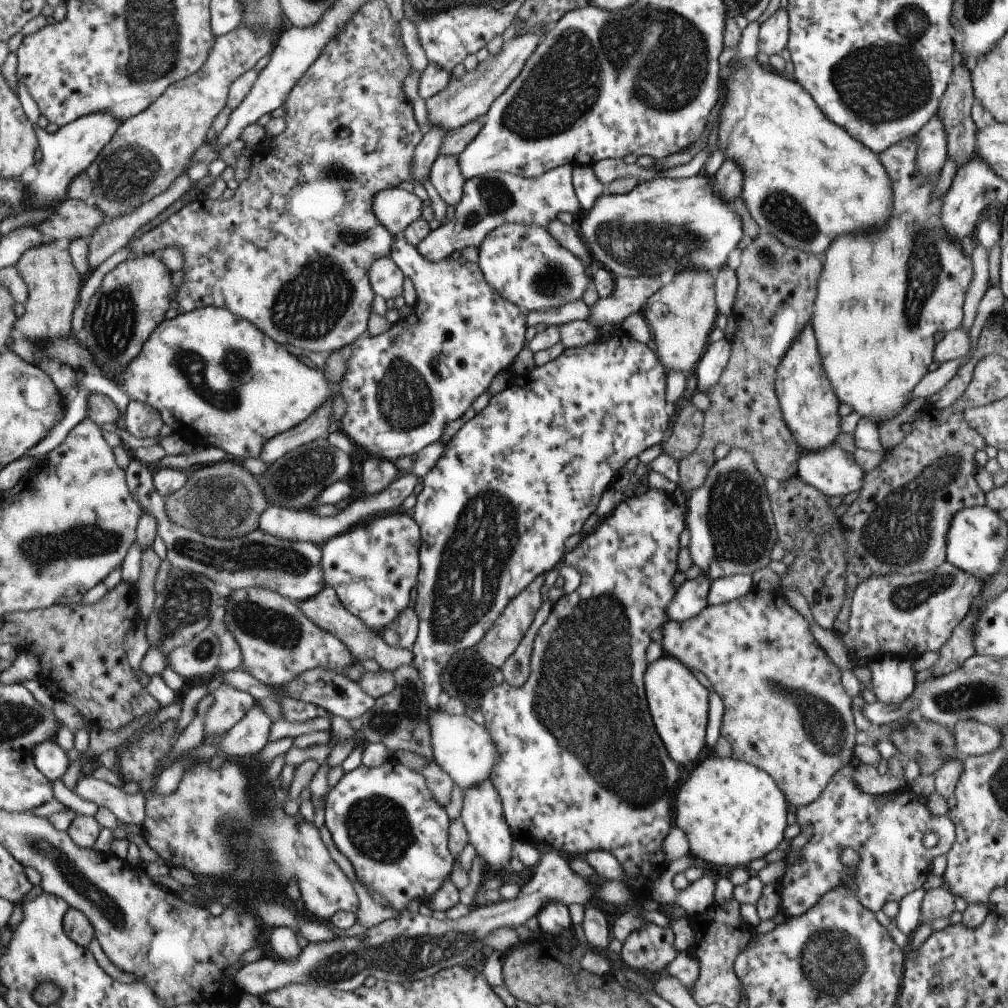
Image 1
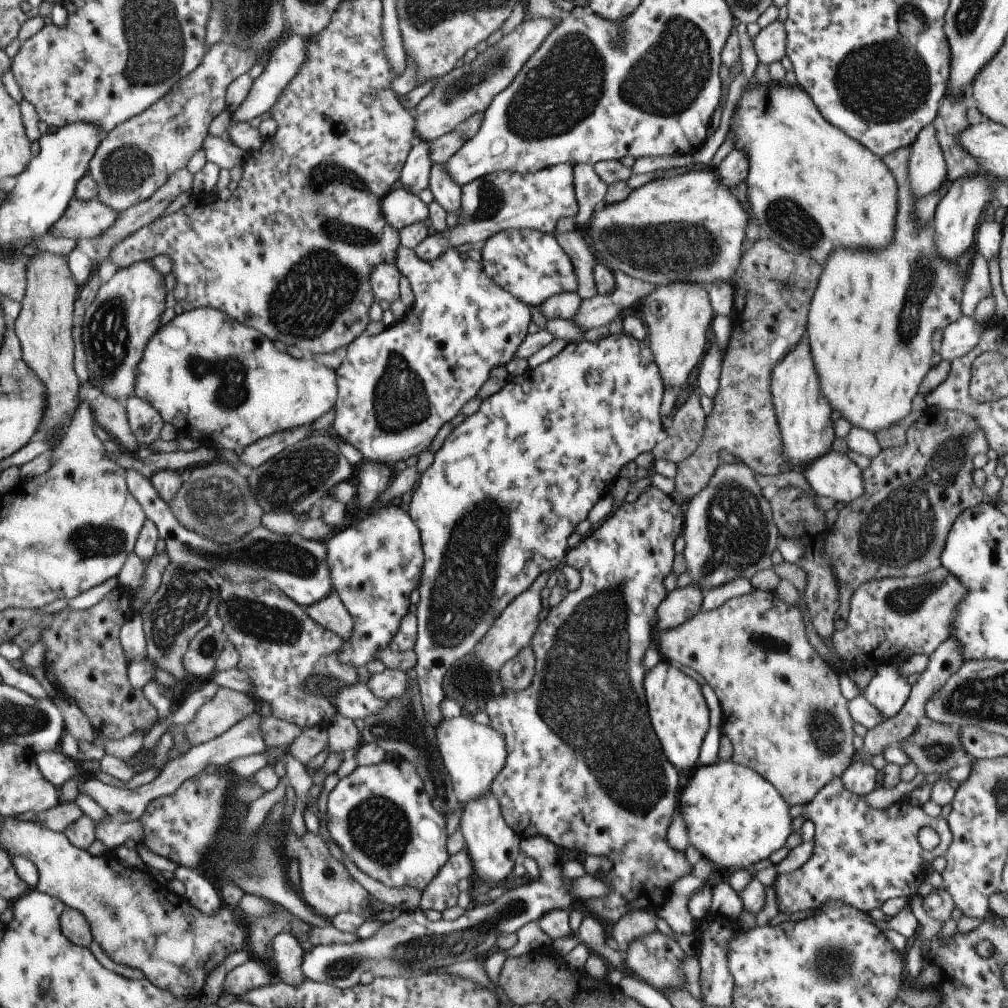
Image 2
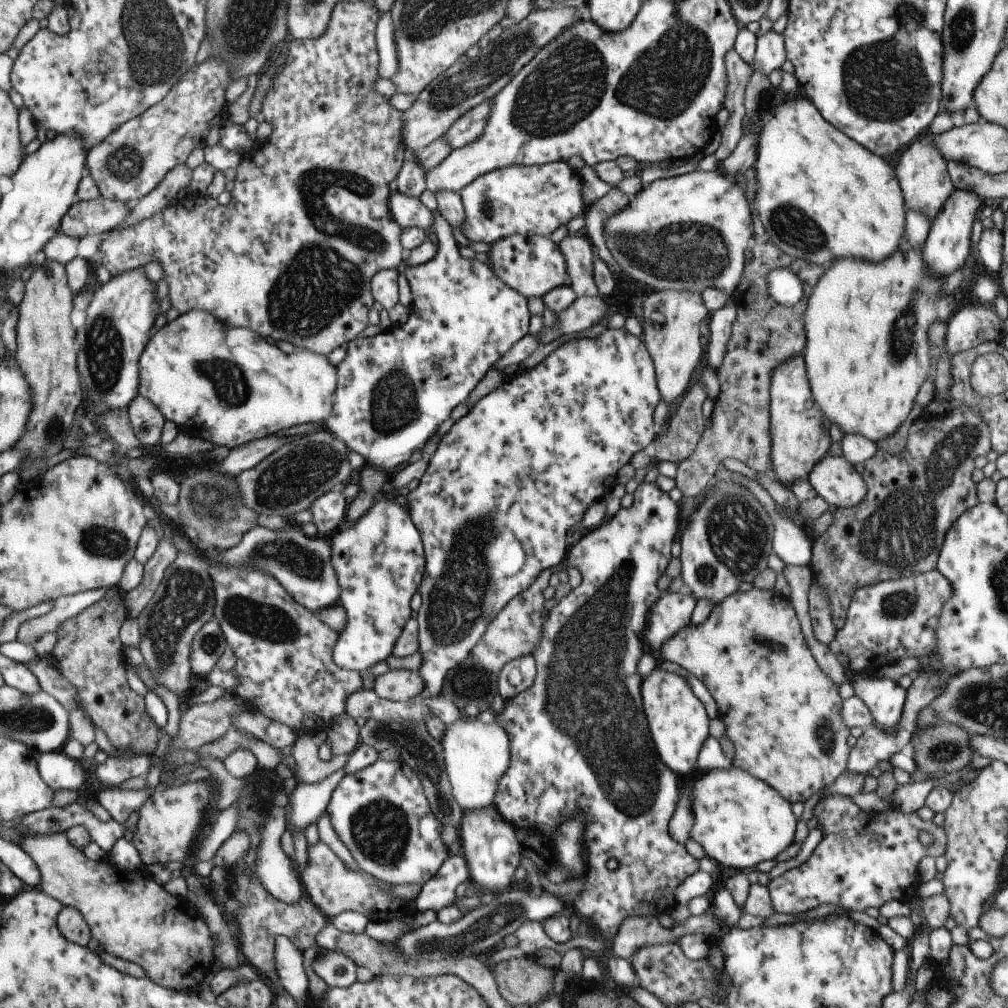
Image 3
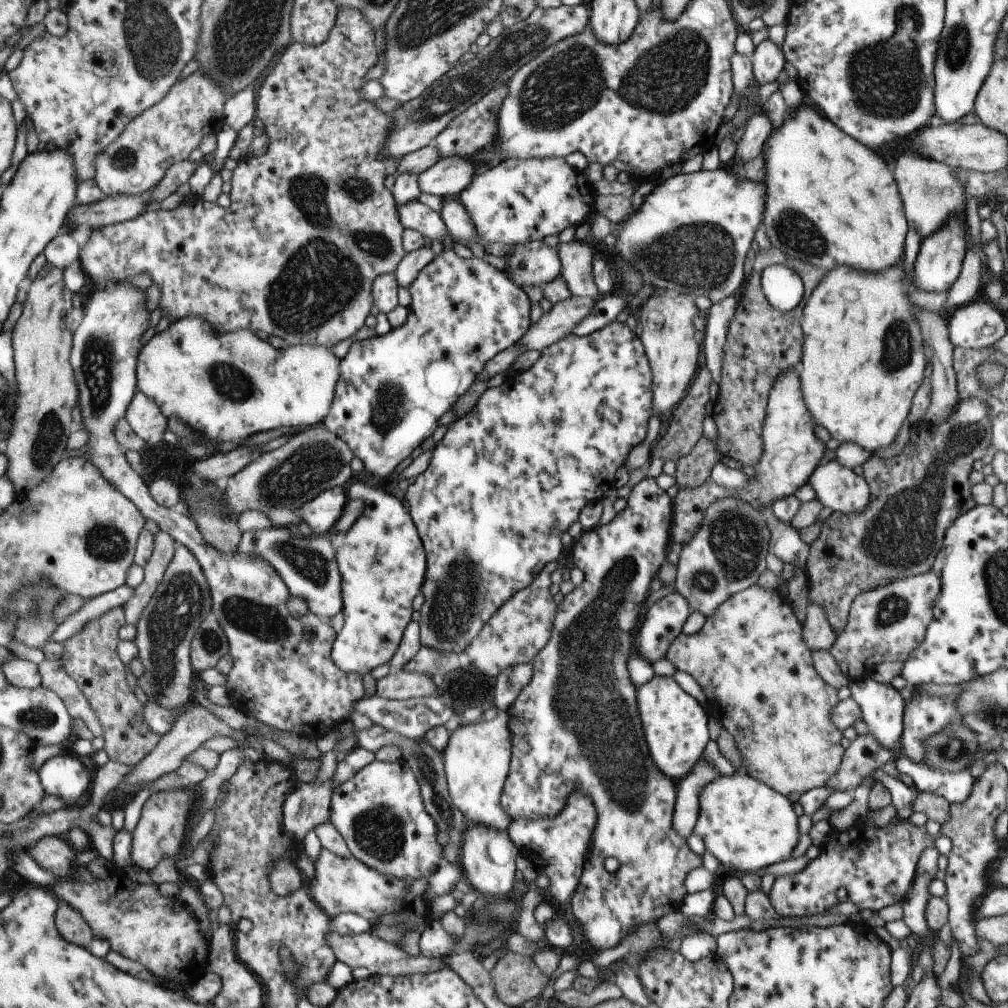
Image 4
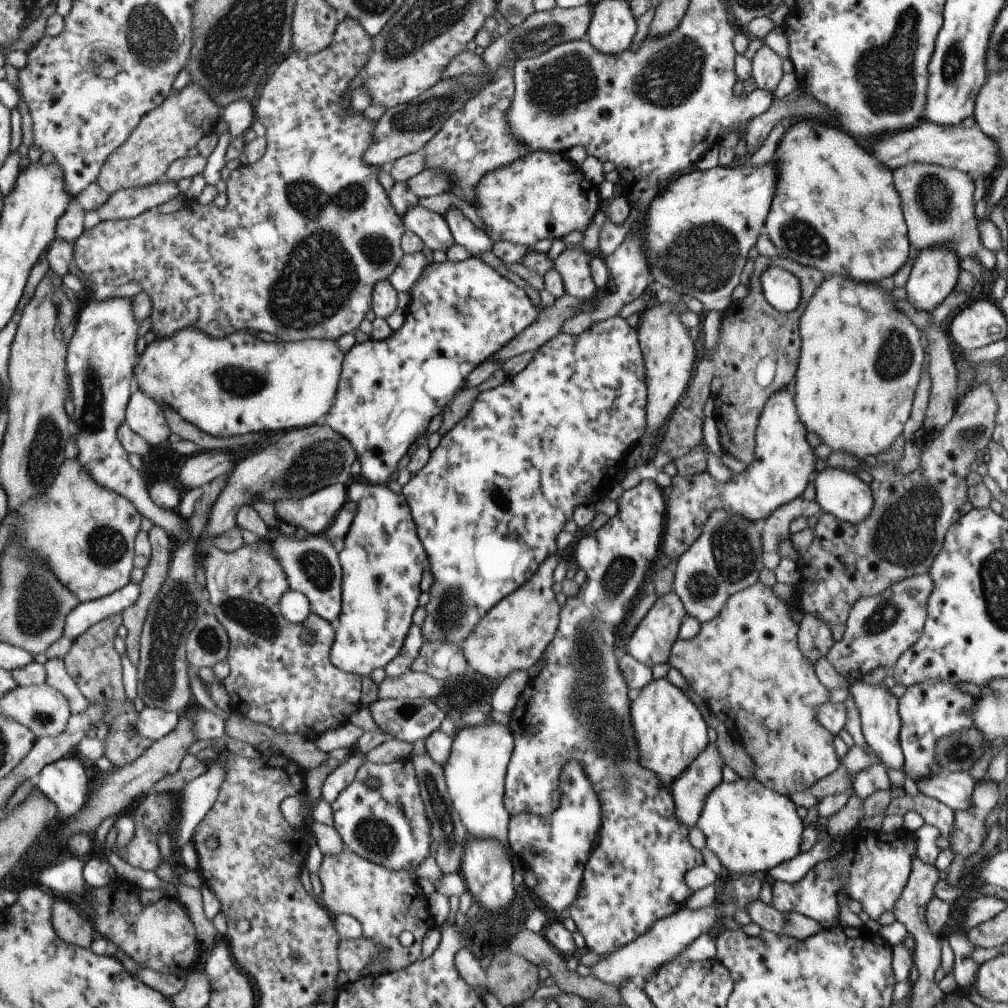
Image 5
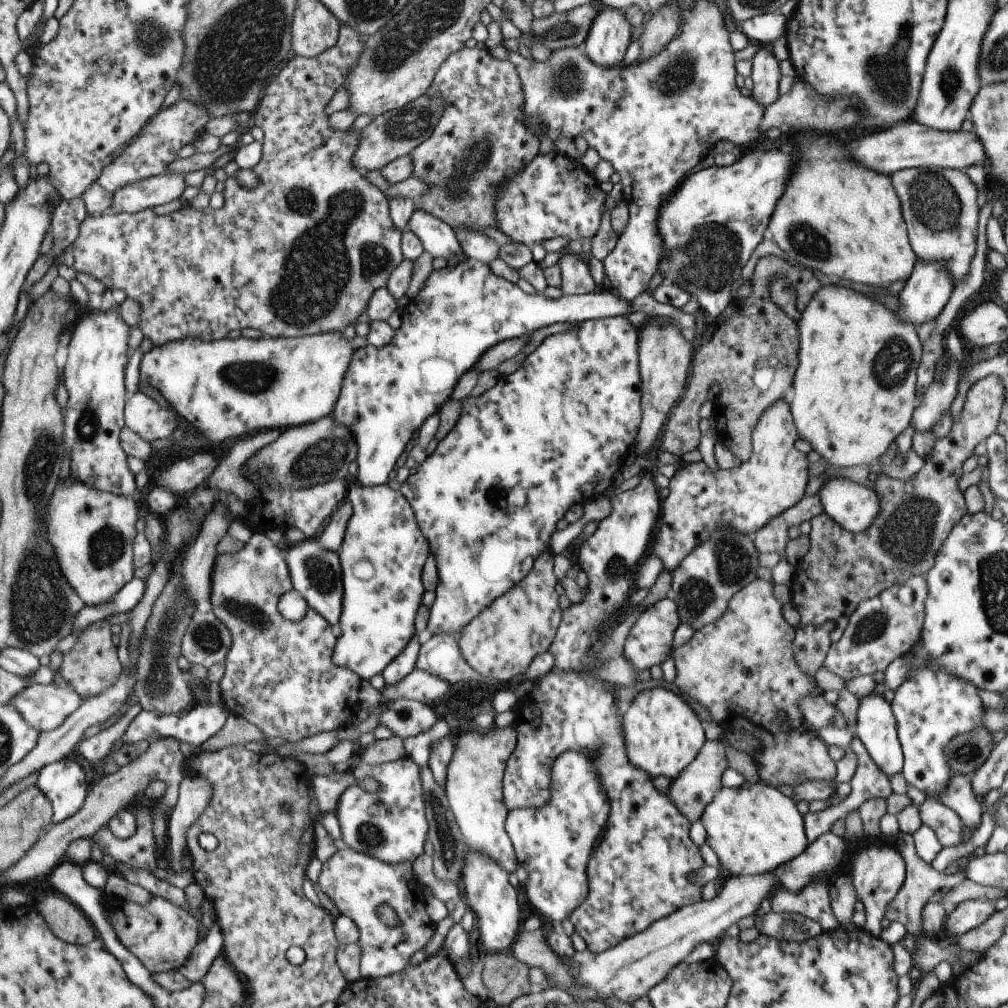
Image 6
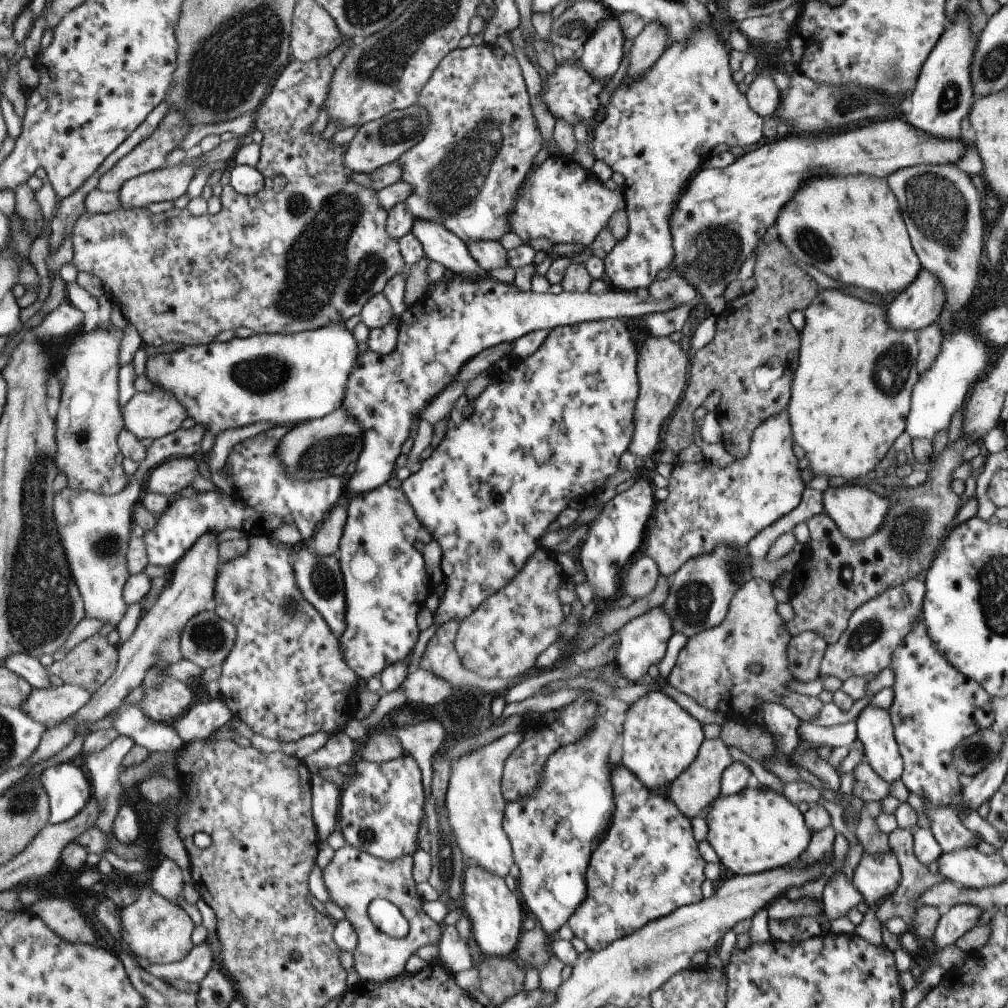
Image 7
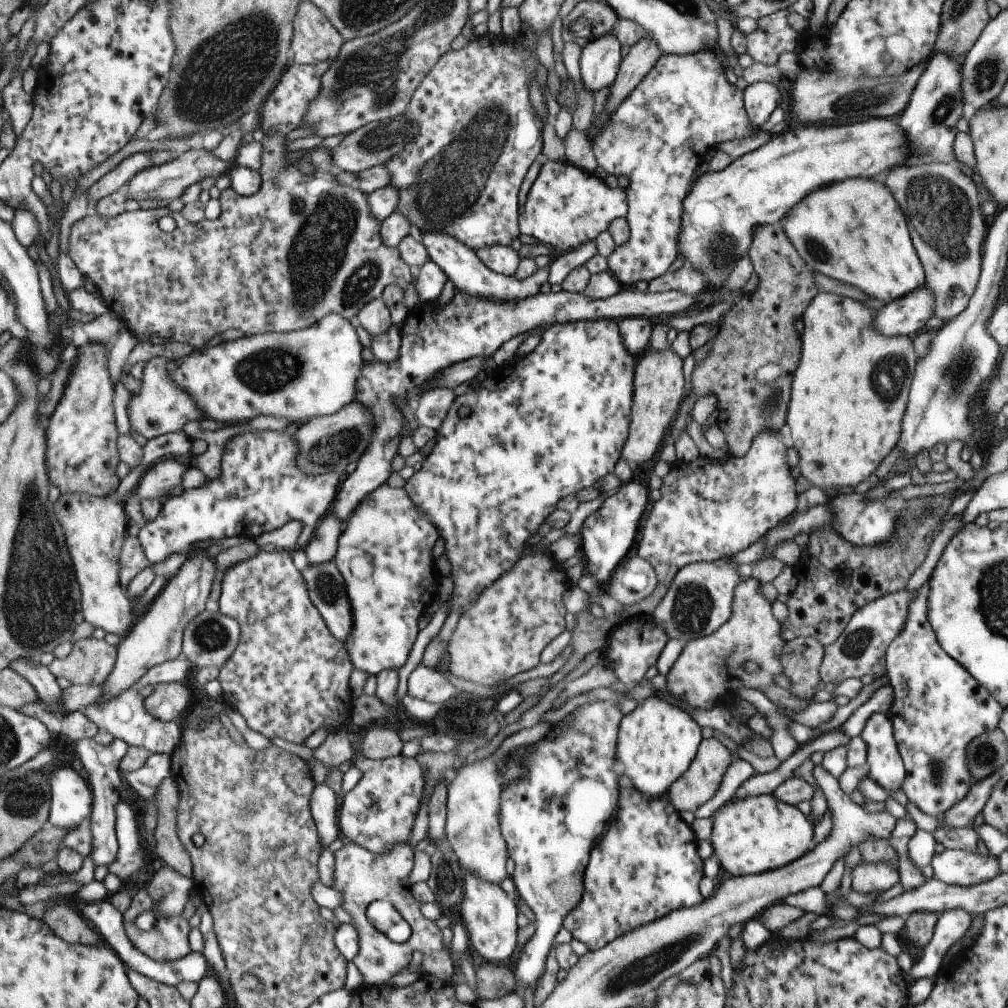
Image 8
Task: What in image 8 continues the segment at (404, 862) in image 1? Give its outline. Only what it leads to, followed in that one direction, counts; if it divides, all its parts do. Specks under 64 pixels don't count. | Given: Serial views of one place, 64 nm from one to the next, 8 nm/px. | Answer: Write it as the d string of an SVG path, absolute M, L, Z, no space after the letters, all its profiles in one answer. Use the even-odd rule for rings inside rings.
M359 754L351 766L361 772L361 778L339 798L336 818L341 838L373 854L389 852L395 844L408 844L424 785L417 760L401 754L385 760L371 760Z

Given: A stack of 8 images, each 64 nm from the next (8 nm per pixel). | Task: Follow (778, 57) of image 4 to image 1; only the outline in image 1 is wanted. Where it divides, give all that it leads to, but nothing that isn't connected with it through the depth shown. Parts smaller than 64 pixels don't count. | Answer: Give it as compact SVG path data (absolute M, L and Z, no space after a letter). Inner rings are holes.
M780 6L759 25L757 50L765 56L780 54L788 41L788 18L785 9Z

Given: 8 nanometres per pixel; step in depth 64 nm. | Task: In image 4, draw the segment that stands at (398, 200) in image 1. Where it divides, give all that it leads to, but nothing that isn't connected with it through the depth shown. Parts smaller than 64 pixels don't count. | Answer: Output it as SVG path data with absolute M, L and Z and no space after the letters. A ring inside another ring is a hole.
M417 200L407 204L394 204L397 218L403 229L417 230L423 238L433 242L443 242L446 226L438 212L429 209Z

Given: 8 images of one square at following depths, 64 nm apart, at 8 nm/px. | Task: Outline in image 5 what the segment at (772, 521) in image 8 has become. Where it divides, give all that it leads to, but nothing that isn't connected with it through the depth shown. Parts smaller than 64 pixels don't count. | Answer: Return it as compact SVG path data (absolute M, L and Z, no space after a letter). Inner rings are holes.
M791 385L773 392L765 401L755 428L753 462L743 472L733 473L733 478L725 483L715 481L707 471L689 480L677 475L671 477L659 552L675 562L699 536L707 516L715 508L735 516L745 516L749 522L761 523L775 508L799 498L814 474L815 448L808 444L806 435L807 430L803 428L793 404Z

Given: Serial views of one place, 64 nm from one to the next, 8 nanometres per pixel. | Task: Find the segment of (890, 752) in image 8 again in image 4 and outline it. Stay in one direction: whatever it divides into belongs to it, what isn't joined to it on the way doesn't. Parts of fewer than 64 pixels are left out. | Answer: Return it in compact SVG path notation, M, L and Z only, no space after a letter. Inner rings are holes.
M871 677L865 680L849 681L846 685L850 690L850 697L857 702L861 710L861 719L865 723L867 732L877 740L877 744L885 750L893 750L893 759L901 753L897 748L897 740L902 733L903 706L905 700L902 699L899 690L893 688L889 683L879 683Z

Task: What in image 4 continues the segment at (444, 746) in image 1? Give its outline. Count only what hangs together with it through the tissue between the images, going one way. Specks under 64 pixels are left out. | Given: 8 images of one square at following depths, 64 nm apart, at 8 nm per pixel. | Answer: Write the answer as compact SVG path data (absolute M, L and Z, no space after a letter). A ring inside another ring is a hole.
M497 710L496 716L485 721L460 723L448 734L445 750L442 752L447 790L455 808L463 814L466 824L477 824L487 828L506 830L509 816L499 808L499 796L508 773L511 750L511 736L507 728L507 715Z

